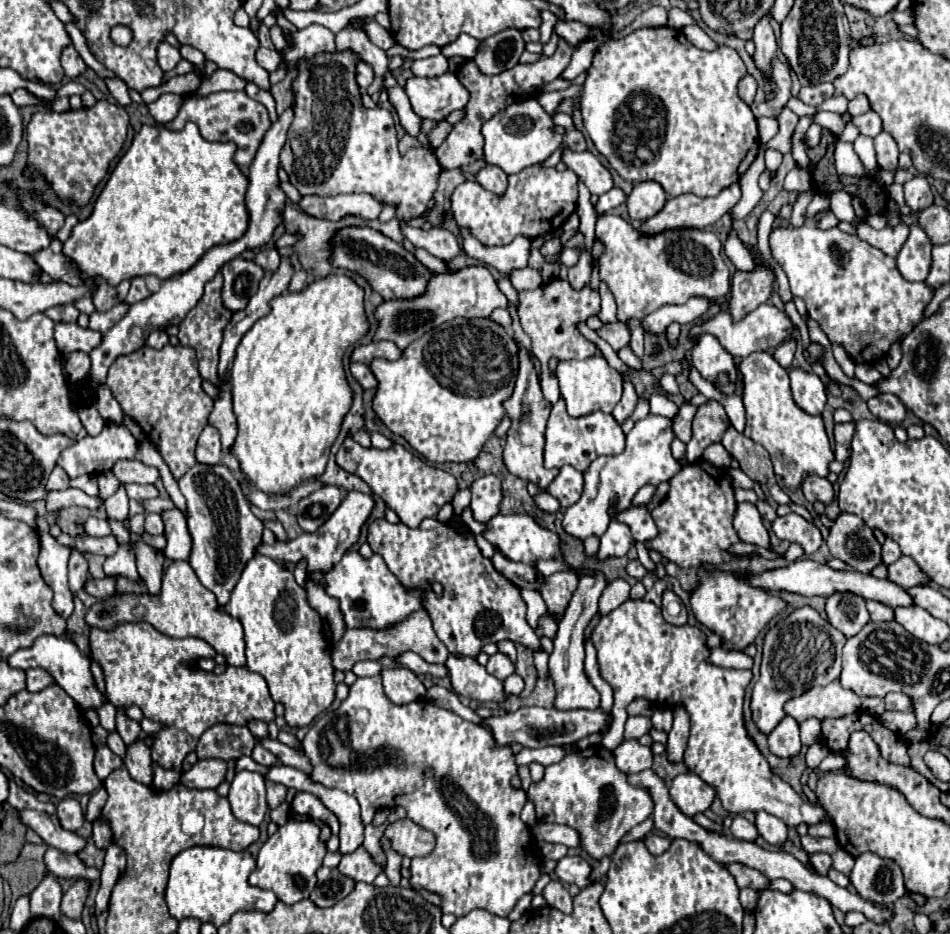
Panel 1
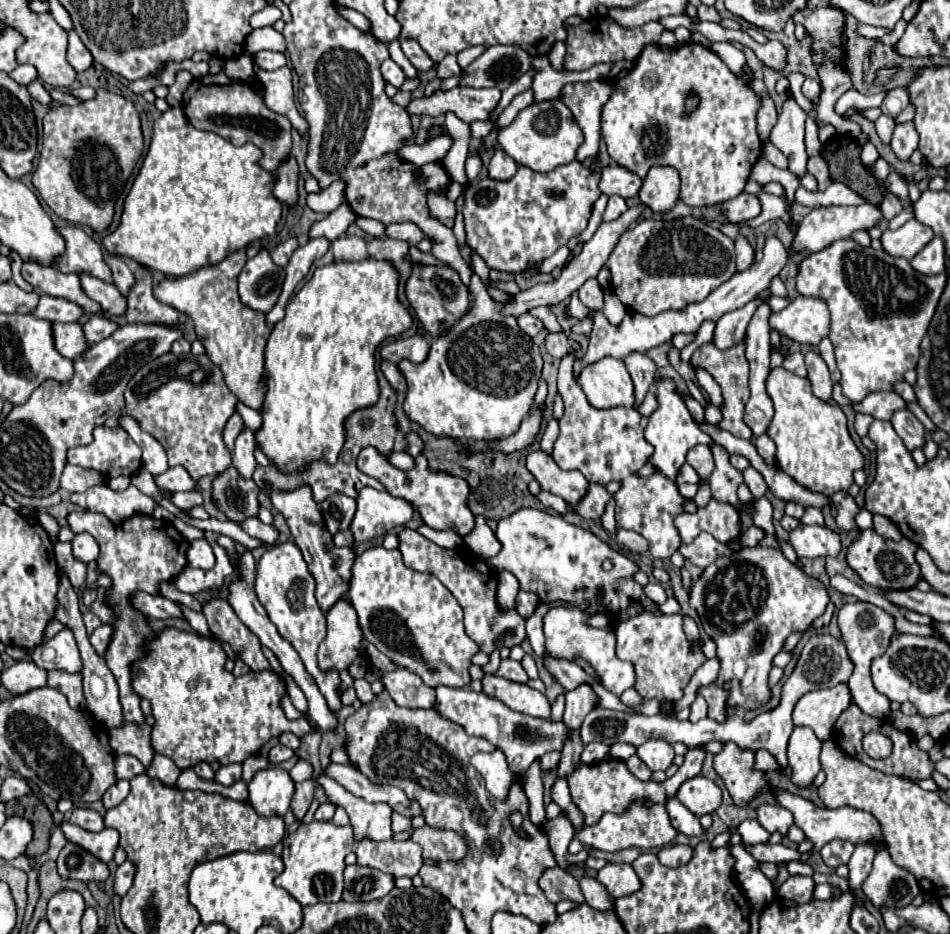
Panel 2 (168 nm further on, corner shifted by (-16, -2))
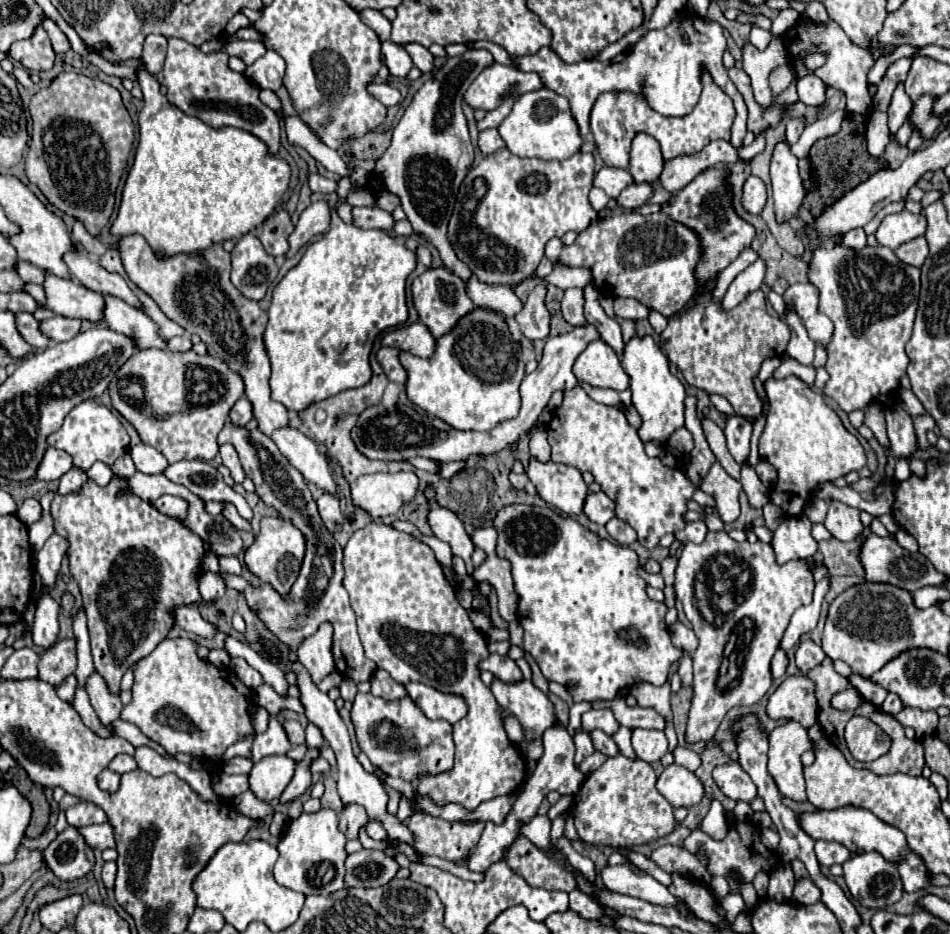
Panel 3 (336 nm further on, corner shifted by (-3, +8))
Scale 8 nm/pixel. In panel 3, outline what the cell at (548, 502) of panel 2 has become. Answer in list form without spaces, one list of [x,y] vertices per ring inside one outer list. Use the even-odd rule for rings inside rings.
[[[511,472],[511,474],[509,474],[509,480],[511,480],[511,484],[513,484],[517,490],[525,490],[527,494],[537,494],[533,482],[529,480],[529,476],[527,476],[525,472],[523,472],[523,474],[515,474],[515,472]]]

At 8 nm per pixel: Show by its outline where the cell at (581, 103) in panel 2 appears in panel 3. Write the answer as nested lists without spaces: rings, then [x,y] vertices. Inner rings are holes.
[[[679,10],[669,26],[661,30],[649,30],[631,48],[631,52],[621,52],[607,62],[583,60],[579,64],[567,64],[559,60],[559,56],[551,48],[541,48],[537,54],[531,56],[511,56],[511,60],[523,72],[537,72],[547,88],[555,90],[557,94],[569,100],[573,116],[583,136],[589,134],[589,114],[599,94],[627,90],[647,100],[647,104],[663,116],[687,116],[701,96],[701,76],[703,72],[709,72],[713,82],[719,88],[723,88],[723,92],[727,92],[727,96],[731,96],[731,100],[735,102],[737,116],[731,126],[731,144],[739,148],[743,136],[747,134],[747,106],[735,84],[731,84],[727,68],[723,66],[723,52],[727,50],[723,28],[715,20],[683,12],[687,10]],[[683,36],[687,36],[689,42],[685,42]]]

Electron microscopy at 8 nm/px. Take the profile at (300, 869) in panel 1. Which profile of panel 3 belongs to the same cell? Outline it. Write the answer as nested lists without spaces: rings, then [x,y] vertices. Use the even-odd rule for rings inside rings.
[[[319,810],[315,814],[301,814],[297,820],[291,820],[279,840],[279,858],[275,864],[275,880],[281,886],[311,894],[333,894],[345,888],[345,844],[347,838],[337,828],[339,818],[333,810]]]

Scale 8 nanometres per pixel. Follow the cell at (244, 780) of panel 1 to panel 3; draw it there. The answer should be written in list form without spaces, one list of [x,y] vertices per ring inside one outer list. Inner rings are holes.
[[[267,756],[259,760],[249,774],[251,790],[257,798],[273,802],[287,788],[293,772],[295,772],[295,760],[291,760],[289,756]]]

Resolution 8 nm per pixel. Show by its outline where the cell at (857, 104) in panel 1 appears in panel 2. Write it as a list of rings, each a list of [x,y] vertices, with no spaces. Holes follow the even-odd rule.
[[[892,88],[892,90],[886,92],[880,110],[882,110],[884,114],[896,118],[908,104],[910,104],[910,102],[908,102],[908,94],[906,94],[906,90],[904,90],[904,88]]]

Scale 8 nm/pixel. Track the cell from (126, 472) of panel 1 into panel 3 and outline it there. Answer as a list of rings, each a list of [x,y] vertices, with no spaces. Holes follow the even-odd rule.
[[[181,460],[181,462],[171,464],[163,474],[169,480],[187,486],[193,494],[197,494],[205,502],[207,500],[225,500],[225,502],[235,504],[237,512],[247,522],[251,522],[253,510],[249,508],[245,498],[241,494],[237,494],[229,484],[225,484],[221,474],[217,472],[217,468],[213,468],[211,464],[207,464],[203,460]]]

